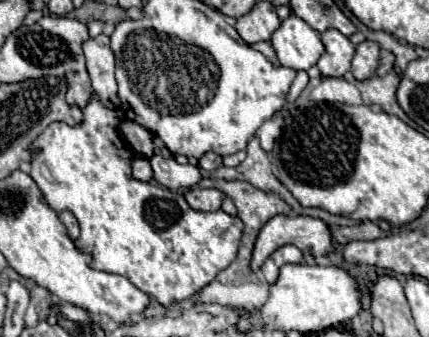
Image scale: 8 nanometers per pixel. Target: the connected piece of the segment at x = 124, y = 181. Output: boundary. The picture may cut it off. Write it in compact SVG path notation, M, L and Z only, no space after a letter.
M91 93L91 99L89 99L89 103L87 103L85 109L83 109L83 121L81 121L79 125L71 127L71 125L67 125L67 123L51 123L51 125L31 143L29 151L31 151L31 155L33 155L33 159L31 159L31 173L29 173L29 175L31 175L31 179L37 183L37 187L41 189L47 205L49 205L53 211L57 211L57 213L61 213L61 211L71 211L71 213L77 217L79 227L81 227L81 235L79 235L79 239L75 241L75 245L77 245L85 255L91 257L91 263L89 263L89 265L91 265L93 269L97 269L97 271L107 271L107 273L117 273L117 275L127 277L137 289L141 289L143 293L151 295L151 297L153 297L155 301L159 301L163 307L169 307L169 305L173 305L173 303L179 303L179 301L189 299L191 295L195 295L197 291L201 291L207 283L211 283L211 281L215 279L215 275L217 275L221 269L225 269L225 267L235 259L237 249L239 249L239 235L241 235L241 231L243 231L241 219L239 219L239 217L233 217L233 215L229 215L229 213L225 213L225 211L221 211L221 209L219 209L219 211L211 211L211 213L193 211L193 209L187 205L187 201L183 199L181 193L169 191L167 187L161 187L161 185L157 185L157 183L137 181L137 179L131 175L131 163L133 163L135 155L133 155L131 147L127 147L127 143L123 141L123 137L121 137L121 141L119 141L119 113L113 111L113 109L109 109L109 107L105 107L105 105L101 103L101 99L99 99L97 93Z

